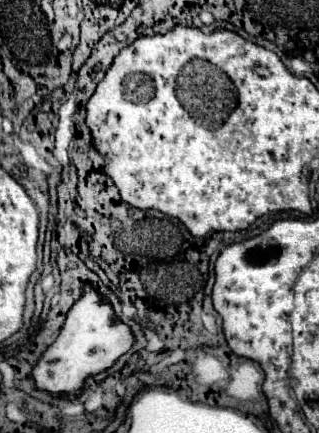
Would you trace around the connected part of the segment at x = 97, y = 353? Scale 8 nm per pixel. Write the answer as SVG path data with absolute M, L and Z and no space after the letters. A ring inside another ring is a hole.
M85 286L83 296L73 304L57 340L43 352L41 360L33 368L35 386L53 394L67 394L69 398L81 392L83 380L89 374L97 374L115 364L115 360L133 346L133 334L129 326L115 320L115 312L91 286Z

